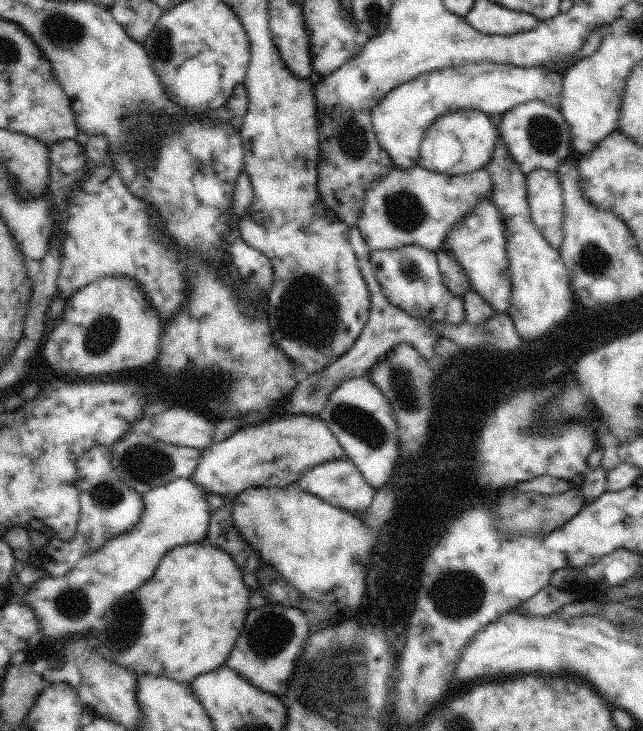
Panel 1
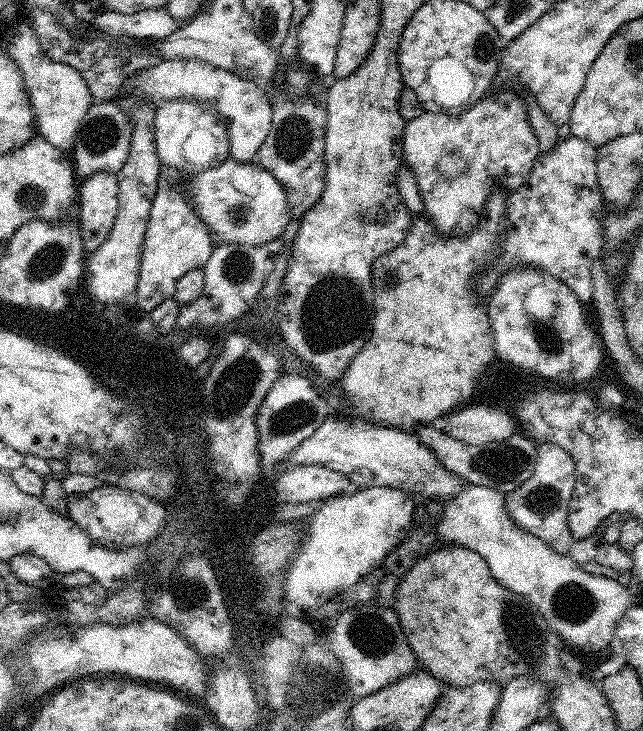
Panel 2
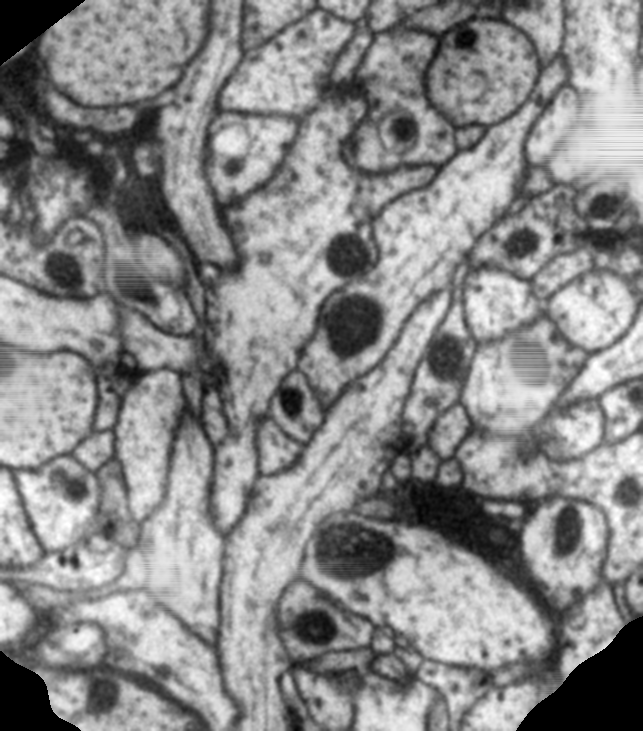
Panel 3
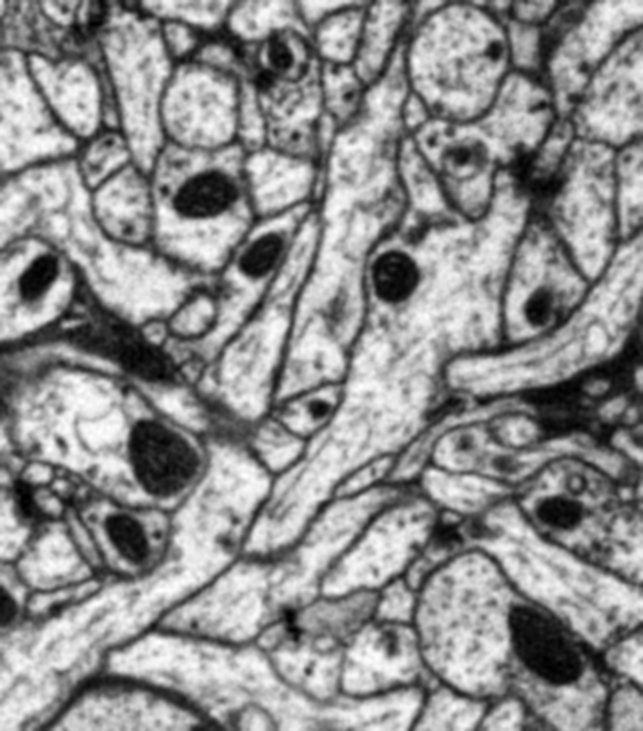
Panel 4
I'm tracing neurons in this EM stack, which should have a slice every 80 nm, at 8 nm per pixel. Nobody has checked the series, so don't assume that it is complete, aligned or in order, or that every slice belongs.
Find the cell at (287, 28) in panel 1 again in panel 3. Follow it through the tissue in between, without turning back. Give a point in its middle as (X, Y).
(560, 113)

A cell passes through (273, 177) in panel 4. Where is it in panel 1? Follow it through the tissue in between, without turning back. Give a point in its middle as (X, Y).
(417, 207)

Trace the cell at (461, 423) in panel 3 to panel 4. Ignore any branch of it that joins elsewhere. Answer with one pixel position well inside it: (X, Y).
(195, 320)

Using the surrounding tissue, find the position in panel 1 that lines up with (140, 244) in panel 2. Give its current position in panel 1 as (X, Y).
(502, 244)

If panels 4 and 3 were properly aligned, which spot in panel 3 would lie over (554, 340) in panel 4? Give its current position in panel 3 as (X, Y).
(198, 166)

